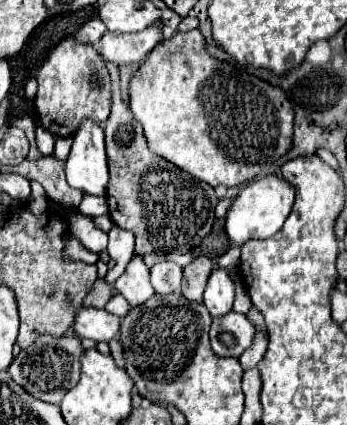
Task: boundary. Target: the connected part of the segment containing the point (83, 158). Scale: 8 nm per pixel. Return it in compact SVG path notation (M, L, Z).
M84 120L72 136L72 150L66 160L66 180L82 194L104 196L108 176L104 126Z

